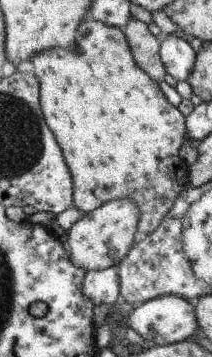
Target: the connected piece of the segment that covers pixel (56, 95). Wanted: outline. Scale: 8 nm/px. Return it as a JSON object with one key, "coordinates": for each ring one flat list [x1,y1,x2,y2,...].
{"coordinates":[[93,18,82,21,73,45,39,52,30,61,40,85,42,115,62,149,71,174,73,207,87,214,104,203,126,198,138,207,137,231,152,234,189,184,189,167,179,153,187,133,184,115,168,102,159,83,134,62,122,29]]}

